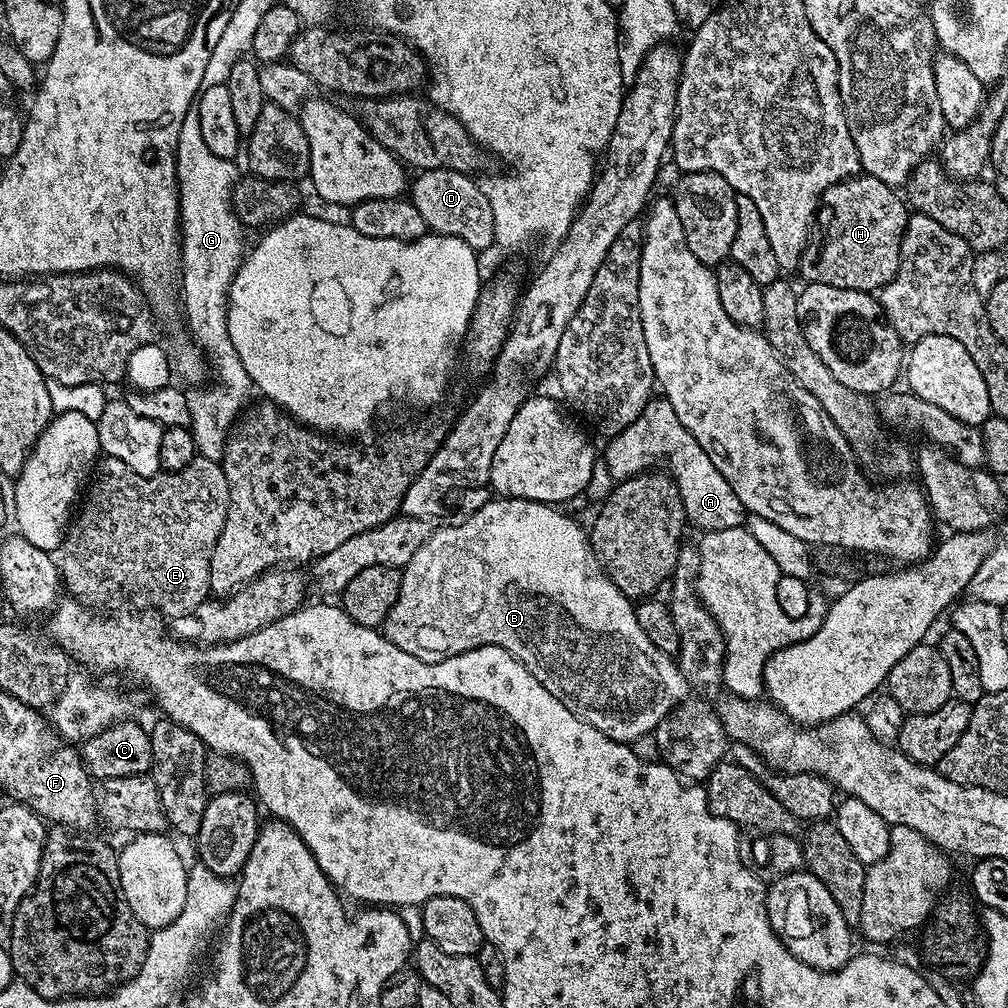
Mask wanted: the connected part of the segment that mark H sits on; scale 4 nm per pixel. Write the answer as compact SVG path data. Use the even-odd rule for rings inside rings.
M857 174L848 180L831 184L820 196L808 245L800 255L799 275L804 275L803 279L810 284L879 293L892 281L894 274L898 274L902 238L908 228L910 208L902 196L900 201L899 195L901 193L897 189L867 174Z

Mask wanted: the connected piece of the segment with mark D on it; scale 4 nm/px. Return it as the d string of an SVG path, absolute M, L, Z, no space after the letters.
M425 168L417 176L420 177L410 184L410 199L433 233L462 238L462 242L477 250L496 244L494 210L490 210L483 187L475 184L469 173L449 168Z

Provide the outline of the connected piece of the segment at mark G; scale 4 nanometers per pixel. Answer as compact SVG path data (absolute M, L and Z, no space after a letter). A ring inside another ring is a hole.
M193 101L183 118L176 147L181 218L180 298L190 338L207 356L214 377L209 385L187 393L191 418L189 428L197 455L216 463L223 459L233 426L254 392L252 379L246 374L240 355L229 340L228 330L229 288L244 257L241 240L244 228L232 207L232 192L240 177L236 166L235 161L212 155L202 139L198 104Z

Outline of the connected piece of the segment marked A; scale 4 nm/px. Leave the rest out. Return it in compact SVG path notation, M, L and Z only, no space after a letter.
M654 396L648 401L643 414L635 419L624 431L611 437L605 444L606 450L602 452L602 462L606 464L606 470L614 482L629 480L638 473L649 471L657 466L665 466L669 475L672 476L682 496L683 508L687 521L700 527L701 531L710 532L744 526L748 518L747 509L742 506L742 500L734 493L733 487L722 477L710 456L698 446L698 442L679 422L674 408L663 396Z

